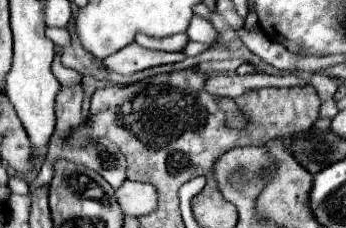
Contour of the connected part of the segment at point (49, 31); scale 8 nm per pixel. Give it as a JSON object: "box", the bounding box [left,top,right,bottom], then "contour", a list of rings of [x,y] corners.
{"box":[45,27,71,47],"contour":[[[47,27],[47,29],[45,29],[45,35],[47,35],[55,45],[59,45],[59,47],[65,47],[65,45],[71,43],[71,37],[69,37],[69,33],[67,33],[65,29],[53,29],[53,27]]]}

